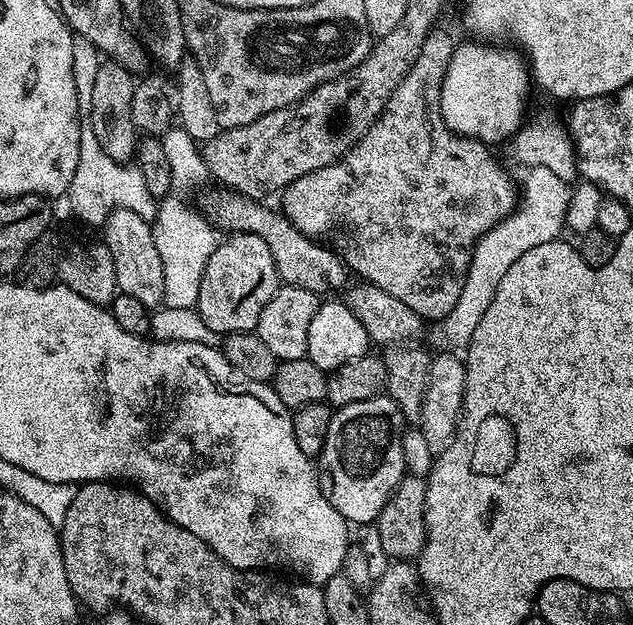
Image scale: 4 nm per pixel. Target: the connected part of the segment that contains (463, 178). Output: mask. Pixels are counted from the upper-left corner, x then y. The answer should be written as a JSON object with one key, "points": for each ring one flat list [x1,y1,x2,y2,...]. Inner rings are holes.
{"points":[[432,30,425,38,425,46,421,46,421,54,417,54,417,62,403,75,403,81,393,90,383,115,373,122,373,126,362,136,359,143,354,144,340,160,333,161,316,172,305,174,297,178,289,187,282,189,283,205,281,211,287,217,287,221,297,230,301,230,306,236,312,238,323,238,334,224,347,224,351,231,351,241,347,244,345,251,345,263,356,277,362,278,366,283,385,290,385,294,393,294,393,298,401,298,409,310,422,318,425,322,442,322,451,315,453,306,457,306,457,298,461,298,461,290,465,286,467,271,471,265,471,254,475,251,475,243,484,236,493,226,497,226,504,218,513,211,517,203,517,184,511,181,511,176,503,168,495,168,491,161,492,149,481,140,468,140,465,136,459,136,451,132,449,126,441,118,441,82,445,78,445,70,449,70,449,62,455,53,456,41,451,40,447,32]]}

